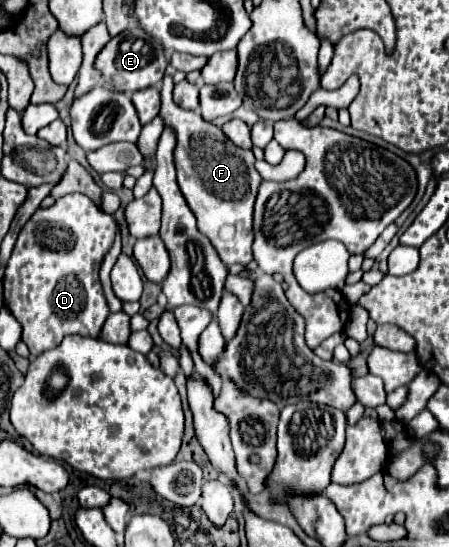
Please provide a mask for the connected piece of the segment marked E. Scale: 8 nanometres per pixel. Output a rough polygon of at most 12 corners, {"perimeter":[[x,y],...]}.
{"perimeter":[[137,25],[113,37],[95,69],[117,91],[161,83],[163,45]]}

